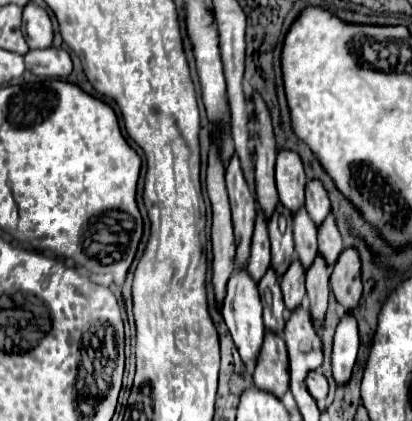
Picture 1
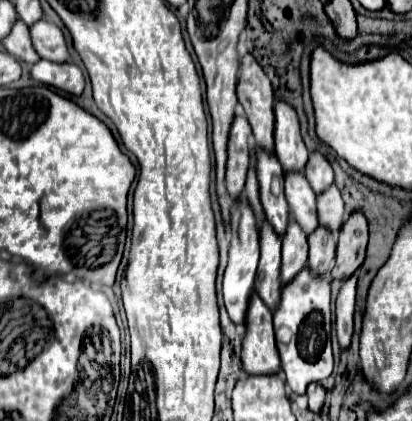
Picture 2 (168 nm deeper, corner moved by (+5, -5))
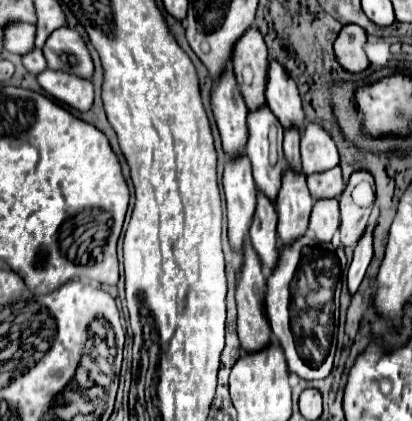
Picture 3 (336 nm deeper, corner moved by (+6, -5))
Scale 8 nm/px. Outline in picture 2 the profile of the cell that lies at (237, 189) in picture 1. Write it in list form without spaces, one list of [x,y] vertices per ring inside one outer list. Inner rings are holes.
[[[235,115],[227,143],[227,193],[237,199],[243,191],[247,169],[249,169],[249,137],[251,125],[243,115]]]

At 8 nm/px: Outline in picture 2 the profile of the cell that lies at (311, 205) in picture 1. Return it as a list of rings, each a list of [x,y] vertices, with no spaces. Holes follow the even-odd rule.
[[[313,151],[305,165],[305,175],[315,193],[325,191],[333,183],[333,167],[331,167],[331,161],[327,159],[327,155]]]

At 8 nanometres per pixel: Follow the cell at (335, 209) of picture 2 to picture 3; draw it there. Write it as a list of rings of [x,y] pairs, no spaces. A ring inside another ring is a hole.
[[[340,165],[336,169],[330,169],[328,173],[316,173],[312,177],[306,179],[308,181],[308,189],[312,199],[338,199],[340,193],[344,191],[344,183],[342,183],[342,173],[340,173]]]

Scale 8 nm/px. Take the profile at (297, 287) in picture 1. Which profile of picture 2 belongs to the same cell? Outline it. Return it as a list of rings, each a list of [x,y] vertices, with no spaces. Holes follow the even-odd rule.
[[[293,217],[289,219],[289,229],[283,239],[283,265],[281,265],[281,281],[289,283],[305,265],[307,265],[307,237],[301,233],[301,227]]]

